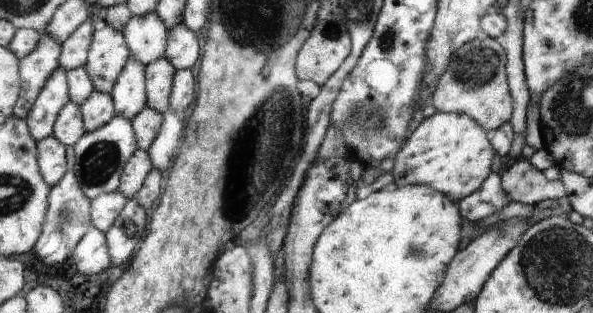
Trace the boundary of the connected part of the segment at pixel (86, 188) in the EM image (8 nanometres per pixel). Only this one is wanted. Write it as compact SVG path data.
M118 114L97 131L88 132L74 144L74 172L81 184L83 194L92 201L99 195L112 193L122 184L122 172L138 148L133 122Z

